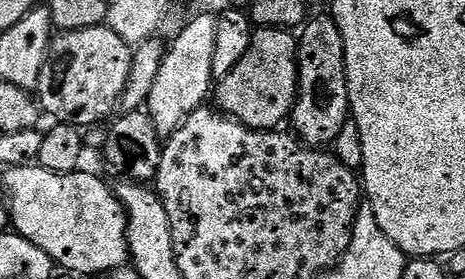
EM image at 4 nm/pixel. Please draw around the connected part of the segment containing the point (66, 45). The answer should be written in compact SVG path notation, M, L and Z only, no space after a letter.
M108 26L74 28L54 35L36 90L42 113L54 116L58 124L74 126L97 126L108 121L120 105L127 78L131 78L133 54L129 43Z

